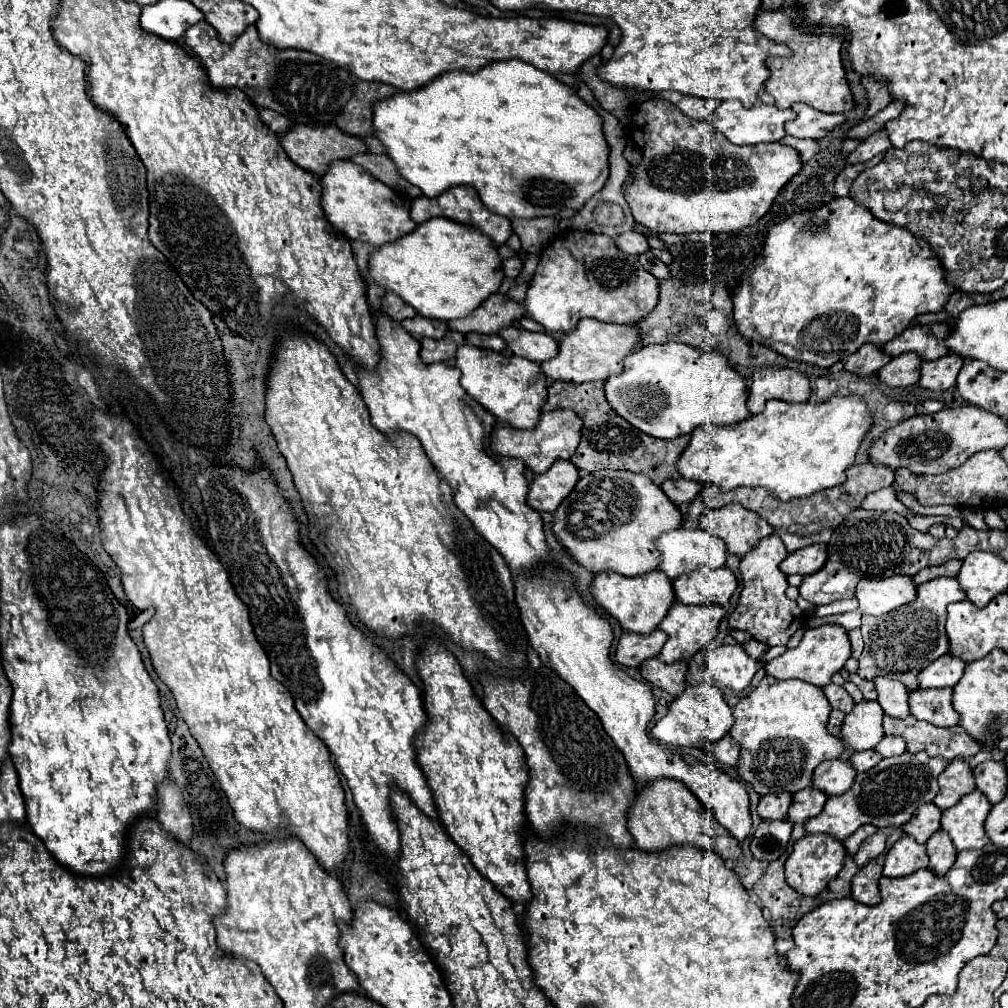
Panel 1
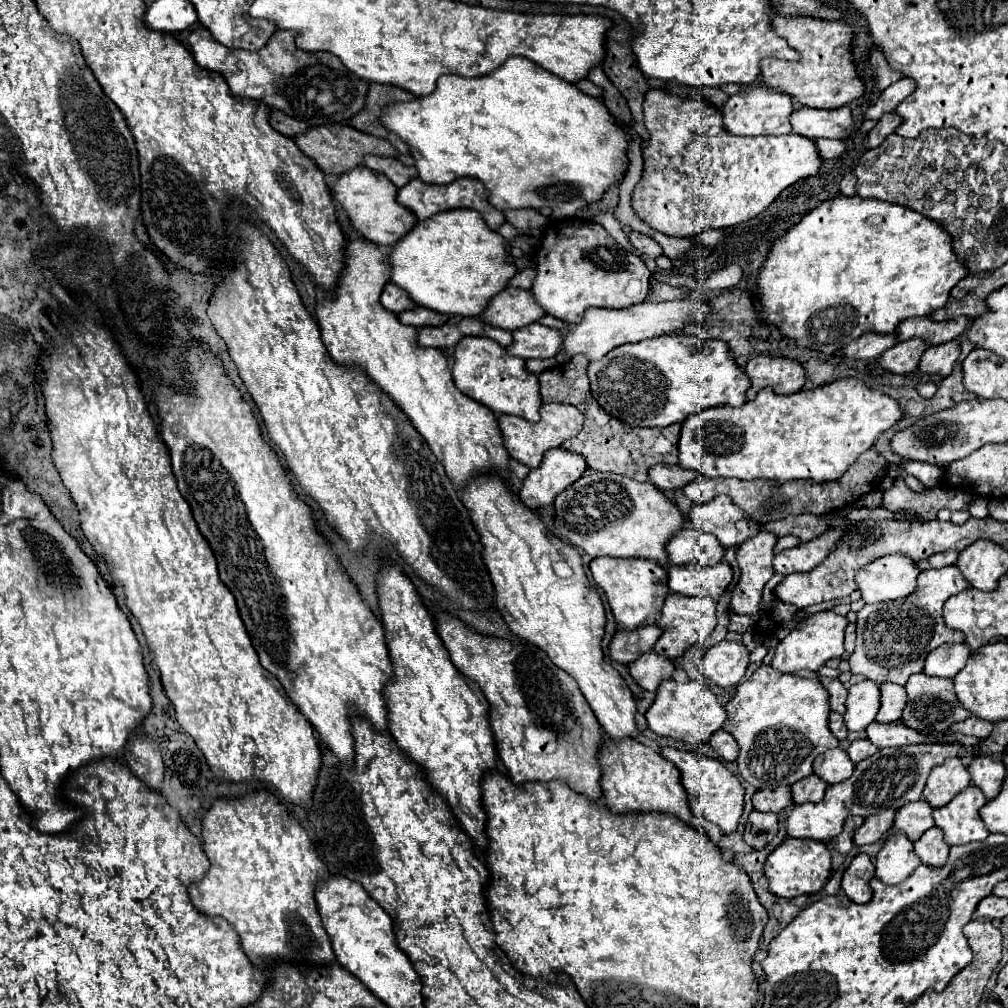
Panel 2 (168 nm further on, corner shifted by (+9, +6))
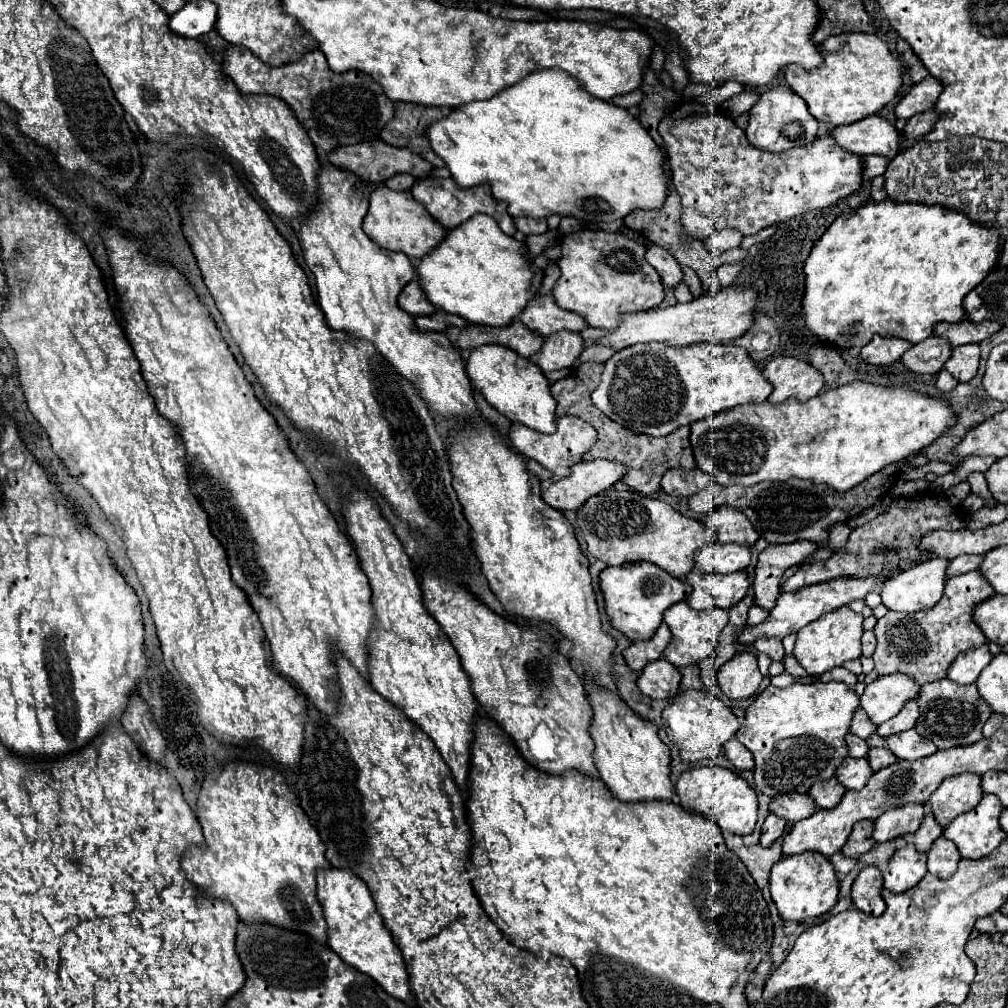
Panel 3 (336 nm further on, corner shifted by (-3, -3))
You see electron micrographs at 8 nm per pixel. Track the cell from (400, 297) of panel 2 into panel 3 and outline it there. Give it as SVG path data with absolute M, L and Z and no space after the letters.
M411 281L399 295L399 307L405 309L407 313L419 317L419 315L429 315L435 311L433 303L427 299L427 295L423 293L419 281Z

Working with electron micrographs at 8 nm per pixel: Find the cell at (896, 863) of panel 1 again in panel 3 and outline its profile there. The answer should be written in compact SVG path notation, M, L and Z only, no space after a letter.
M913 845L897 849L897 853L891 857L889 865L883 871L883 887L893 893L903 893L915 887L927 875L925 861L925 853L919 853Z

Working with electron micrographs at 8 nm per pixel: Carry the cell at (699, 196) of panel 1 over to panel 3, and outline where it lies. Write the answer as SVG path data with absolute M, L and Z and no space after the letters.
M720 110L709 115L683 115L681 111L675 111L663 117L659 123L659 133L667 149L673 185L681 197L681 223L689 235L703 241L711 233L725 227L737 229L743 235L755 235L773 223L783 223L807 211L831 207L839 199L857 193L863 183L863 157L841 149L829 135L815 137L809 145L803 147L795 147L783 153L769 153L749 145L745 131L739 129L733 119L723 115Z

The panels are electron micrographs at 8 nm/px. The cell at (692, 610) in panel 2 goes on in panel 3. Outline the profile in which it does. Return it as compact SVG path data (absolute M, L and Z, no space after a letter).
M685 601L683 603L675 603L671 605L665 613L663 613L663 621L669 625L671 629L671 643L665 649L665 657L675 665L675 667L683 667L683 665L693 665L693 663L701 663L703 659L707 659L719 641L719 635L723 631L723 627L729 621L729 613L725 609L707 609L707 611L695 611L691 609Z

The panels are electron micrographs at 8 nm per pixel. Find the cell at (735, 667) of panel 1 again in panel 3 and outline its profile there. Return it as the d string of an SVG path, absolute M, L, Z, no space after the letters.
M737 653L717 671L719 689L733 701L743 701L755 695L761 679L755 653Z

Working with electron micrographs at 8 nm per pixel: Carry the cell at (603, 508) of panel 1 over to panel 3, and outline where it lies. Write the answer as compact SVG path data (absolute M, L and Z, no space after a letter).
M607 489L591 497L577 511L577 525L587 541L589 553L603 563L623 565L633 561L649 561L677 579L683 579L693 569L695 551L713 541L713 531L705 523L683 517L659 499L649 499L641 493L621 489Z

